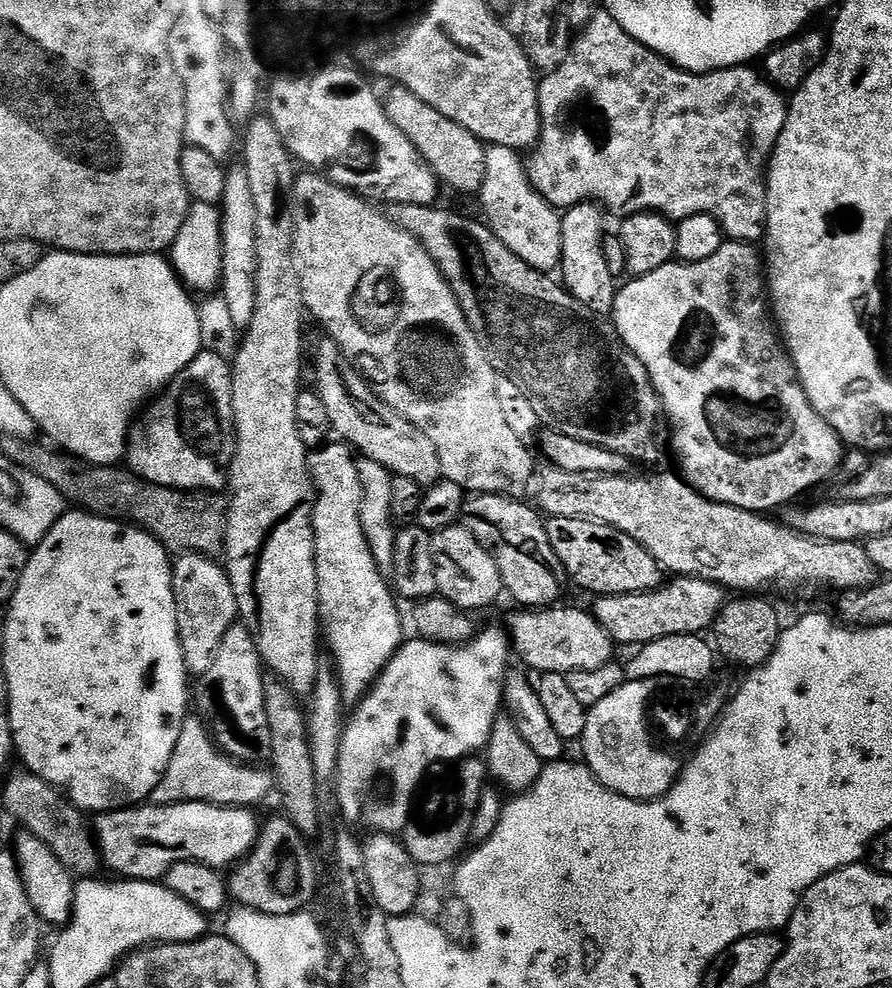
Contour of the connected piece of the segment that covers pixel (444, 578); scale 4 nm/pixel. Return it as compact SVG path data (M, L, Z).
M463 526L444 528L432 533L432 553L434 554L434 574L436 591L454 602L460 608L488 608L499 596L502 596L502 585L498 566L494 558L480 545L478 538L470 534Z

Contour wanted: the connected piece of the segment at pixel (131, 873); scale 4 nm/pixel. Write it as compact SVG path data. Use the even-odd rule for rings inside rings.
M190 802L189 804L152 804L151 806L133 806L130 808L121 808L114 812L102 812L94 820L94 839L96 847L100 849L100 858L105 869L109 868L120 878L129 880L150 880L153 882L163 881L164 875L169 872L178 862L193 860L199 864L205 864L217 870L228 870L233 866L239 865L251 853L256 846L256 837L260 835L262 827L261 821L256 821L255 811L252 808L226 808L218 804L199 804Z

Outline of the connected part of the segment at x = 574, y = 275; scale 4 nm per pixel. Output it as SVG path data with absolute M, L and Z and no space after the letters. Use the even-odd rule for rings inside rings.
M595 202L576 204L561 215L561 281L568 292L576 300L588 306L589 310L601 318L612 313L618 284L616 277L607 269L606 260L602 255L602 242L606 235L604 229L606 212Z

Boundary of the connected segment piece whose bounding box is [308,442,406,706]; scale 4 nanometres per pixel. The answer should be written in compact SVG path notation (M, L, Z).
M325 443L308 458L308 470L314 485L312 533L316 539L316 581L322 636L327 651L328 648L332 651L331 663L336 679L340 681L344 703L355 706L367 696L397 648L405 643L406 635L400 612L396 609L397 597L385 573L374 562L370 546L366 546L366 534L362 534L357 457L349 445L335 443Z

